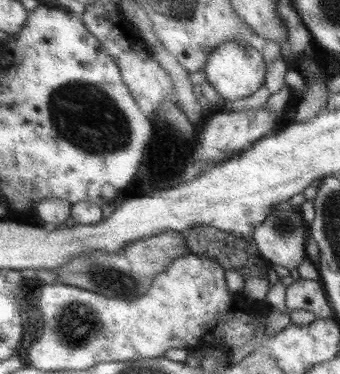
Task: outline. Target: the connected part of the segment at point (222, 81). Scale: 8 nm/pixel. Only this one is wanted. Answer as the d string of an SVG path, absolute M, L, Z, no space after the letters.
M231 40L230 42L225 42L224 44L217 46L209 54L208 62L204 70L212 88L217 90L217 93L222 99L230 100L230 102L236 102L236 100L242 100L243 98L252 96L256 90L265 84L266 71L267 65L264 62L264 59L262 59L262 53L250 44L242 44L239 40Z

